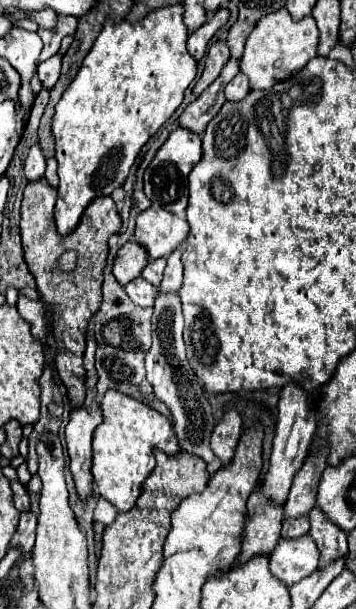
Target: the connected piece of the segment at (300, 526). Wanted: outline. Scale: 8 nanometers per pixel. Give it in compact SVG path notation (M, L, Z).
M285 519L283 529L281 529L281 539L297 539L309 533L309 519Z

